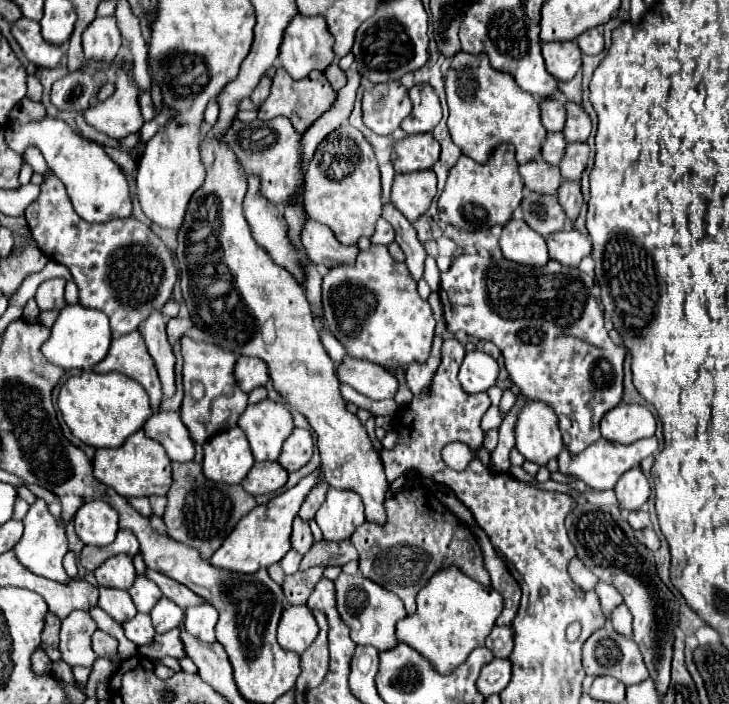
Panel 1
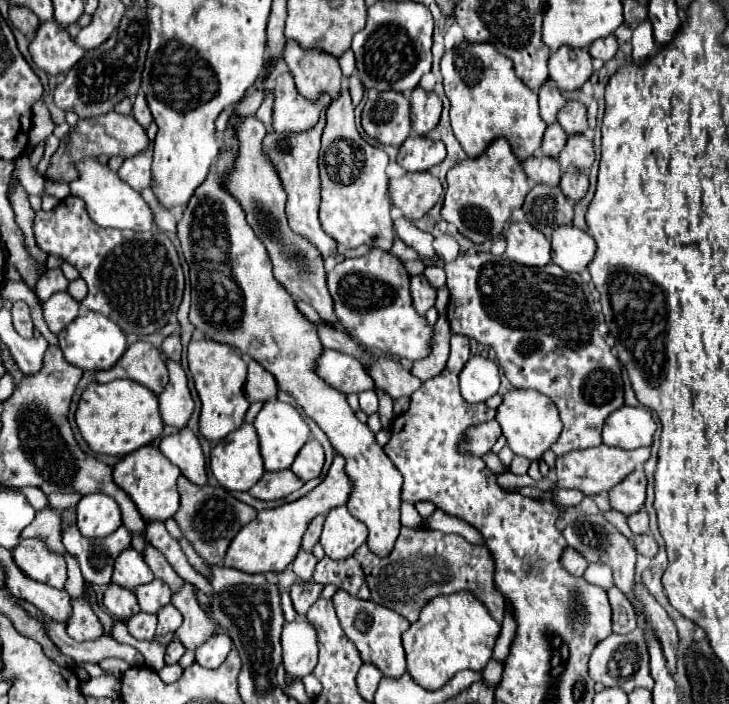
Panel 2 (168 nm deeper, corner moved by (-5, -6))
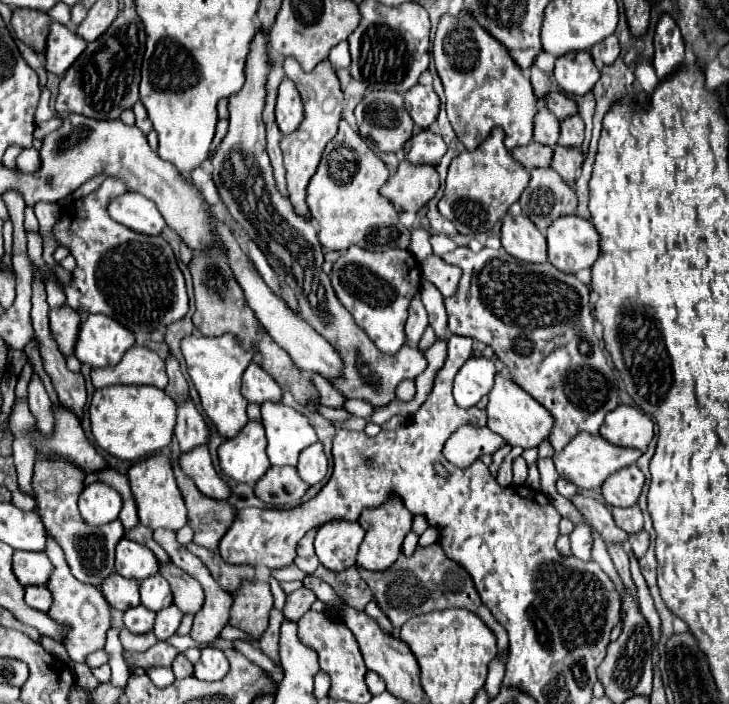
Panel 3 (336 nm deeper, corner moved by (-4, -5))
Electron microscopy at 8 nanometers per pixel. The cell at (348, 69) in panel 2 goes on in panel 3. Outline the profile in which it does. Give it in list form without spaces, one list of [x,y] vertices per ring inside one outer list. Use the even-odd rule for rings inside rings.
[[[340,42],[338,46],[334,46],[334,48],[330,50],[330,56],[328,56],[328,60],[332,62],[332,66],[334,66],[336,70],[340,70],[340,68],[348,68],[348,66],[350,66],[348,42]]]

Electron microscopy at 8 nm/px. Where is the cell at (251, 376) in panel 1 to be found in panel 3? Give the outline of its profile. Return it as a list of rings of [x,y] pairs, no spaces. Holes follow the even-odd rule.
[[[252,362],[242,376],[242,396],[254,404],[262,404],[266,400],[280,402],[282,388],[270,374],[266,374],[256,362]]]

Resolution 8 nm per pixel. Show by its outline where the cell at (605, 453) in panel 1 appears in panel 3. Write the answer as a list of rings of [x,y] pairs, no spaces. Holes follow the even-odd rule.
[[[578,434],[562,452],[556,452],[552,456],[554,466],[558,470],[558,474],[562,478],[566,478],[568,482],[576,484],[582,490],[596,490],[604,484],[604,480],[614,474],[620,468],[626,468],[630,464],[636,464],[638,458],[642,456],[640,450],[630,450],[630,448],[618,448],[610,442],[606,442],[602,436],[590,436],[590,434]],[[594,440],[594,444],[590,442]]]

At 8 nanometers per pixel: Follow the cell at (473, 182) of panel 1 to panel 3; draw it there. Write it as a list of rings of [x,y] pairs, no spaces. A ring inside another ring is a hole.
[[[494,128],[476,150],[464,150],[450,162],[444,196],[438,202],[438,210],[456,226],[460,234],[488,232],[508,212],[508,208],[518,202],[522,190],[528,186],[528,180],[528,170],[524,170],[524,166],[516,162],[504,146],[502,128]]]

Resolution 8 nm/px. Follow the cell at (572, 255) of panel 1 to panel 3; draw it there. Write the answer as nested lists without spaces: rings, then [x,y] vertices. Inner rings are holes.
[[[560,216],[548,228],[548,260],[566,274],[590,268],[600,254],[596,228],[578,216]]]

